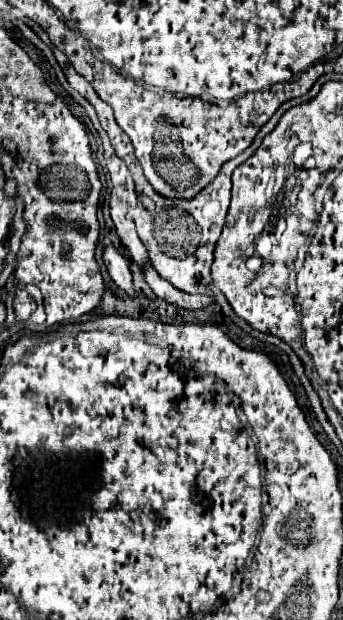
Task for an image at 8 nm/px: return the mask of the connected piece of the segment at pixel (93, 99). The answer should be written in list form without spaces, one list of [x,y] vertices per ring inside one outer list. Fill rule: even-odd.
[[[73,69],[73,89],[77,89],[95,107],[97,117],[101,121],[101,127],[107,131],[107,135],[111,139],[115,155],[125,161],[125,165],[129,167],[129,171],[133,175],[137,197],[139,197],[139,205],[135,207],[135,225],[137,225],[137,233],[139,233],[141,241],[145,243],[149,259],[151,259],[153,267],[157,269],[157,273],[181,291],[209,295],[211,299],[215,299],[223,307],[223,313],[233,319],[235,313],[233,313],[229,301],[225,299],[225,295],[221,291],[215,289],[215,285],[211,281],[211,275],[209,275],[211,273],[211,263],[213,263],[213,249],[215,249],[215,243],[221,235],[225,215],[227,215],[227,207],[229,207],[229,197],[231,197],[231,175],[229,175],[229,171],[235,171],[235,167],[239,167],[243,161],[247,161],[255,153],[255,149],[261,145],[263,137],[277,125],[277,119],[271,119],[261,129],[261,135],[257,135],[257,139],[251,143],[251,147],[247,151],[243,151],[235,159],[229,159],[229,163],[225,163],[225,167],[221,167],[221,171],[217,173],[213,183],[209,183],[205,187],[205,191],[201,191],[201,195],[197,195],[193,199],[165,199],[165,197],[161,199],[161,195],[157,195],[157,199],[155,199],[153,189],[151,189],[149,181],[145,179],[145,175],[141,171],[141,165],[139,165],[139,161],[133,153],[131,139],[117,125],[111,107],[103,99],[99,99],[93,85],[89,85],[89,81],[85,81],[75,69]]]

